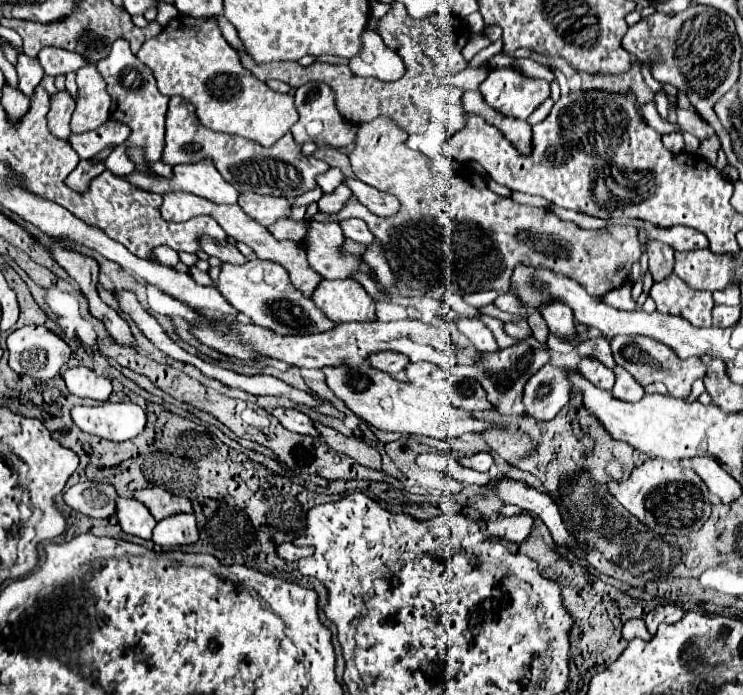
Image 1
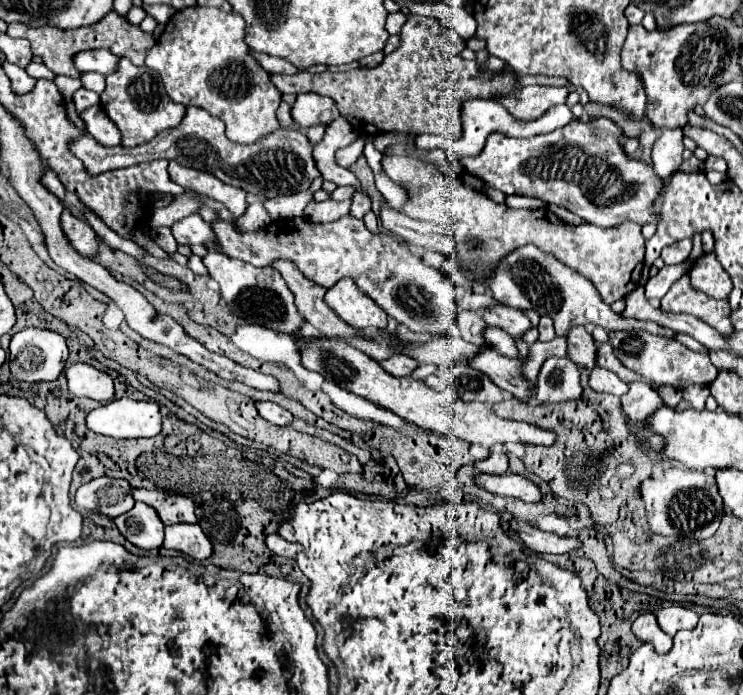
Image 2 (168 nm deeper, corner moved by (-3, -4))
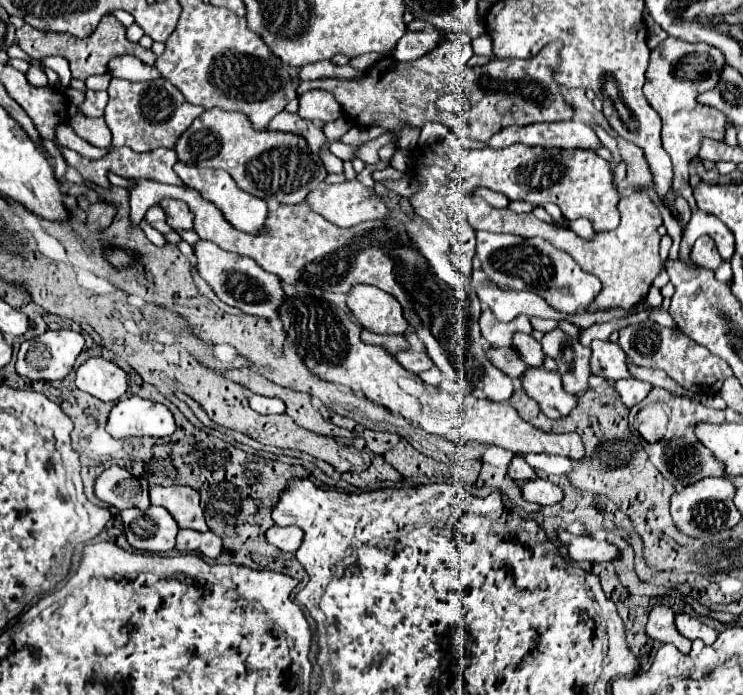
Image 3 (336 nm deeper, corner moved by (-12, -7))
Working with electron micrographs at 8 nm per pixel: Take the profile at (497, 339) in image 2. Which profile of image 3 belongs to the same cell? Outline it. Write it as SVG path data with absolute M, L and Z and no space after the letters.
M516 333L514 335L514 347L518 349L520 357L524 359L524 363L528 367L542 367L544 365L544 349L542 345L532 337L532 335L526 335L526 333Z

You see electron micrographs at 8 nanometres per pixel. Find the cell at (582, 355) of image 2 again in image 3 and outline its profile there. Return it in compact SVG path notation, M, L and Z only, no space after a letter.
M594 341L592 343L592 359L590 359L592 373L604 377L608 381L630 379L628 359L626 353L612 341Z

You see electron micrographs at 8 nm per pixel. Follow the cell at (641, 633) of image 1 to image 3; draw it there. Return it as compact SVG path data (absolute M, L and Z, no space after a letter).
M668 605L654 607L650 611L650 619L648 619L648 625L646 625L646 633L648 633L648 637L652 637L652 639L656 639L660 643L672 643L682 653L690 653L692 641L686 639L686 637L682 637L676 631L674 617L676 617L676 613L672 611L672 607L668 607Z

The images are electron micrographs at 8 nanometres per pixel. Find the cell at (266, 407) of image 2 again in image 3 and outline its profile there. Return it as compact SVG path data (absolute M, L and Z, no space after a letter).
M248 393L248 401L250 401L250 407L258 413L284 413L284 403L280 399L272 399L272 397L262 397L262 395L256 395L256 393Z

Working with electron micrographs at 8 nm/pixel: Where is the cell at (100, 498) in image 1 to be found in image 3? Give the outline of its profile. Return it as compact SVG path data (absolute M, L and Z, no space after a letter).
M118 465L108 467L96 479L96 495L104 503L120 511L128 507L138 507L138 509L150 507L146 479L134 477L132 473L128 473L124 467L118 467Z

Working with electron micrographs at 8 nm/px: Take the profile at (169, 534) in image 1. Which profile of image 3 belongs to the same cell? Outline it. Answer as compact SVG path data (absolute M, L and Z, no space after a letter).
M180 529L178 537L176 537L176 549L200 553L204 557L214 559L222 551L222 539L218 535L214 535L212 531L200 533L200 531L192 531L192 529Z

